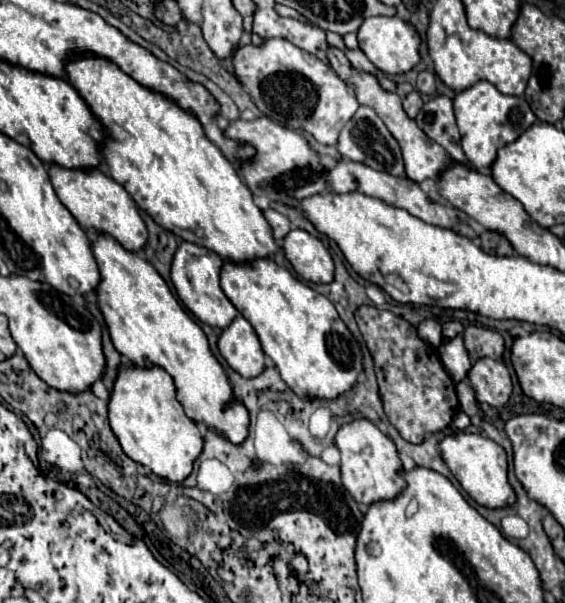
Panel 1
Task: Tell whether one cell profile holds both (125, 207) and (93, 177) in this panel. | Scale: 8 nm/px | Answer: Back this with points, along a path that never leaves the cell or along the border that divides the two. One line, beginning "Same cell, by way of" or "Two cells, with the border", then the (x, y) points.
Same cell, by way of (111, 196)

